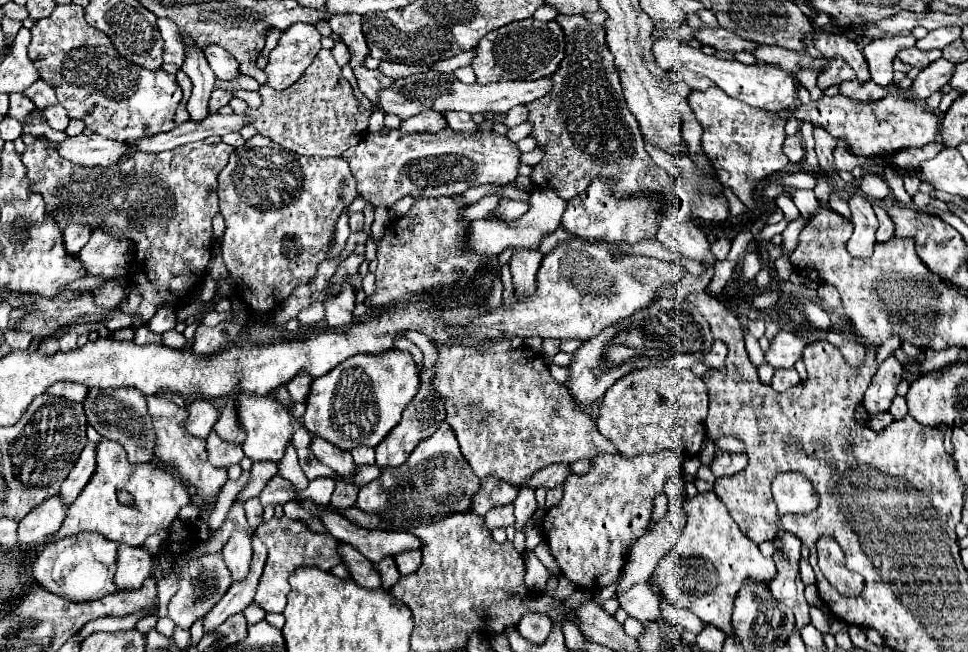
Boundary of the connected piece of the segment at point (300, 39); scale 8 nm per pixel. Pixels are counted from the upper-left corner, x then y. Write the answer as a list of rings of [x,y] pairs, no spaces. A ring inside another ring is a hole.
[[[294,23],[282,31],[278,45],[268,55],[268,85],[278,91],[294,85],[320,49],[320,33],[314,25]]]

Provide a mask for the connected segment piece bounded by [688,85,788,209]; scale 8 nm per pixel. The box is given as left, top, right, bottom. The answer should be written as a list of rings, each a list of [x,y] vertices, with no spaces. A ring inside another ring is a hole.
[[[716,85],[708,87],[706,91],[692,89],[688,103],[704,129],[702,149],[714,163],[718,181],[724,187],[730,187],[748,209],[754,209],[756,203],[752,191],[756,183],[770,173],[782,171],[788,165],[788,157],[782,153],[782,143],[786,139],[786,121],[778,121],[774,113],[766,113],[762,109],[754,109],[750,105],[742,105],[742,101],[726,97],[726,93],[722,93],[722,89]]]

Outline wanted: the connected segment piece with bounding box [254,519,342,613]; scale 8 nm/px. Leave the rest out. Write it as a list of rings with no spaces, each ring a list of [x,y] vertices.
[[[270,519],[254,531],[254,537],[258,537],[268,549],[266,567],[264,567],[264,573],[260,577],[256,597],[254,597],[254,603],[260,605],[266,613],[270,613],[270,611],[272,613],[282,613],[284,611],[286,595],[290,593],[288,577],[296,567],[316,565],[324,571],[330,571],[332,567],[336,567],[342,561],[342,555],[338,553],[340,541],[336,537],[330,537],[330,533],[316,533],[316,531],[308,529],[308,525],[300,519],[288,519],[288,521]]]

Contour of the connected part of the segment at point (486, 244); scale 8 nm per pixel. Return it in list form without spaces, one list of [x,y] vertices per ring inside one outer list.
[[[534,189],[530,195],[530,209],[516,221],[506,223],[502,219],[476,219],[470,223],[470,249],[478,251],[480,255],[500,255],[506,247],[524,247],[524,249],[538,249],[540,241],[554,233],[562,223],[562,213],[566,209],[568,201],[562,201],[552,189]]]

